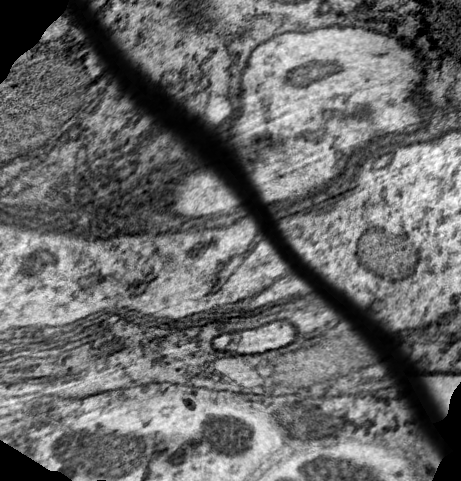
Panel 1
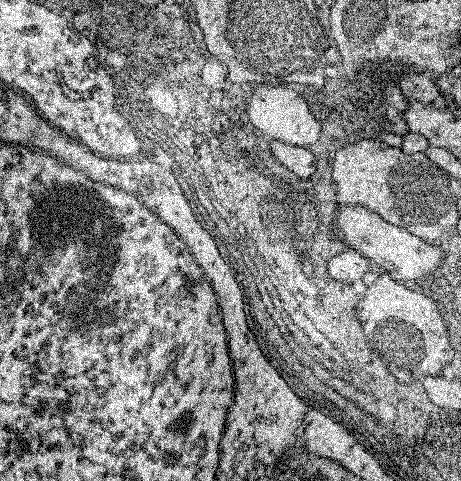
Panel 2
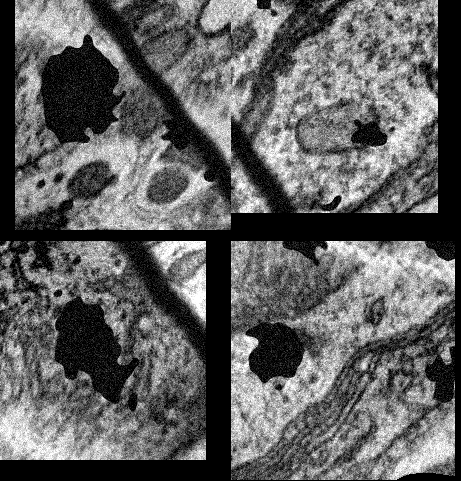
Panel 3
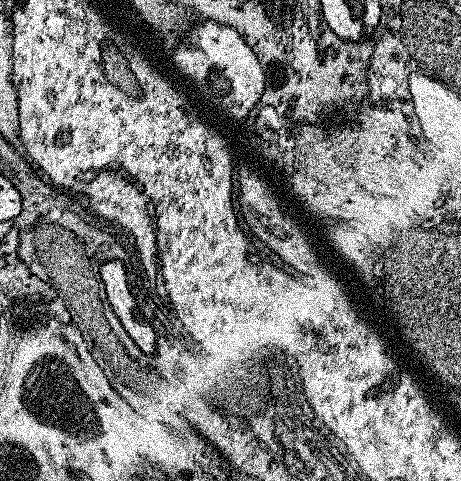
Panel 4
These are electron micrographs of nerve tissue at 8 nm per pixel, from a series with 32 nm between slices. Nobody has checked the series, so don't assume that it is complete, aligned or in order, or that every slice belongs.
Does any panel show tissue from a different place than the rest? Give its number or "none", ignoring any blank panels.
2

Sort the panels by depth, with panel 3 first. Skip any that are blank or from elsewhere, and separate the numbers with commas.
3, 1, 4

